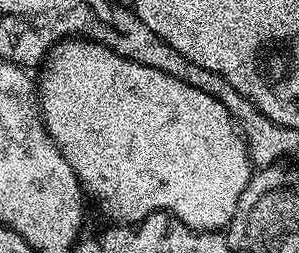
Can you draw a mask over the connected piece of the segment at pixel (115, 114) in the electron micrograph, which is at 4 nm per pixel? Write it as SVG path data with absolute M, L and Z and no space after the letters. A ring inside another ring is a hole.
M64 39L51 48L42 66L43 74L37 77L37 104L47 134L55 141L55 146L73 169L73 175L79 180L84 194L89 195L99 204L99 209L115 223L138 223L150 213L174 215L182 224L200 231L219 231L231 224L233 211L237 211L237 199L241 199L241 191L249 183L253 166L243 136L235 128L235 120L225 111L225 107L213 95L205 95L205 91L197 91L197 87L189 87L189 83L181 83L181 79L173 79L173 75L165 75L165 71L156 71L154 67L145 67L141 63L127 61L112 49L106 49L95 41L86 39Z

